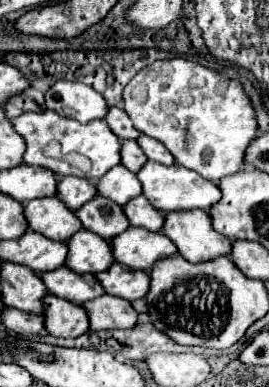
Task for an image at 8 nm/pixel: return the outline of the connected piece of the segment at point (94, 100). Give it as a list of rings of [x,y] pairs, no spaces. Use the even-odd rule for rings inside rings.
[[[56,81],[46,93],[46,107],[62,117],[78,119],[80,123],[104,119],[108,113],[106,99],[78,81]]]

